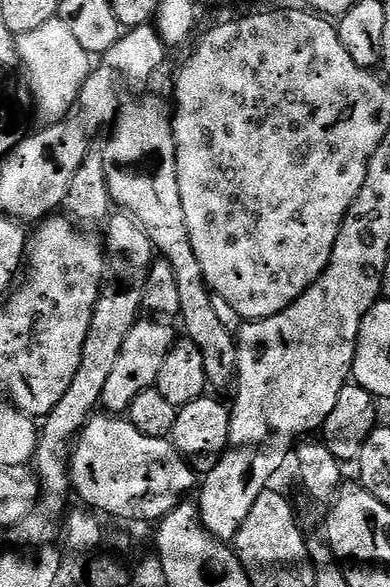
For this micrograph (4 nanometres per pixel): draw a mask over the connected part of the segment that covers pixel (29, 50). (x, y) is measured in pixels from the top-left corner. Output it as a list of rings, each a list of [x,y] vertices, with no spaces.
[[[57,18],[44,22],[40,30],[25,32],[17,37],[18,53],[24,65],[24,76],[28,81],[28,92],[33,107],[43,116],[43,121],[57,122],[70,115],[70,109],[78,103],[84,82],[92,71],[91,53],[76,42],[72,30]]]

